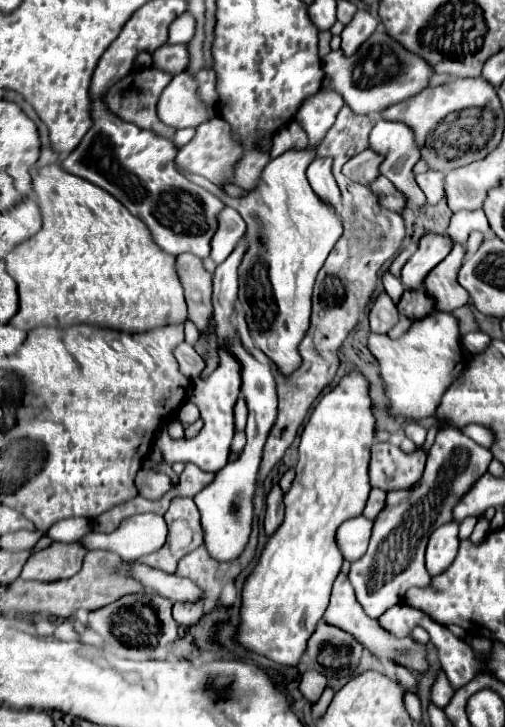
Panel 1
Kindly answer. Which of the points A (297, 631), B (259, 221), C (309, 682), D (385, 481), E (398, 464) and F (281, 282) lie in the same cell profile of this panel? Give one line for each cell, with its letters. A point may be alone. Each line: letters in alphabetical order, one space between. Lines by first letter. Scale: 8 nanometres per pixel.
A
B F
C
D E

